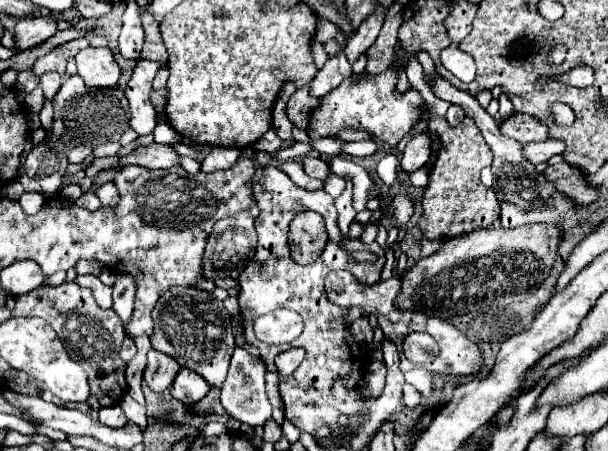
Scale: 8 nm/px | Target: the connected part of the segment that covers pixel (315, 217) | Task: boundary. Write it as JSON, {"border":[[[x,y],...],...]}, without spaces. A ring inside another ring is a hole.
{"border":[[[302,213],[290,223],[288,245],[292,249],[294,261],[306,265],[320,257],[326,245],[326,227],[318,213]]]}

